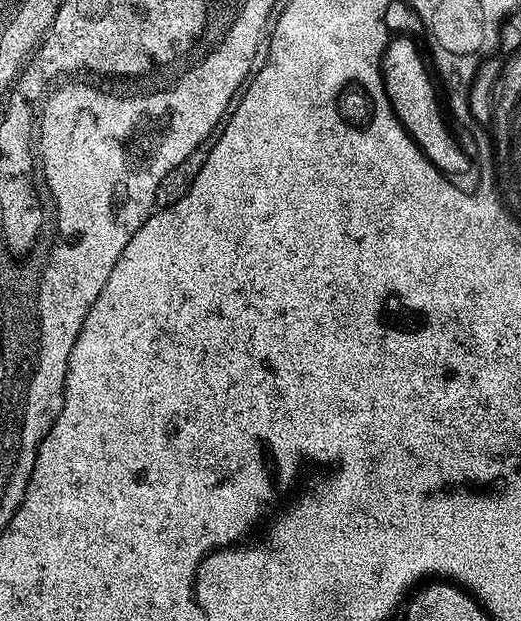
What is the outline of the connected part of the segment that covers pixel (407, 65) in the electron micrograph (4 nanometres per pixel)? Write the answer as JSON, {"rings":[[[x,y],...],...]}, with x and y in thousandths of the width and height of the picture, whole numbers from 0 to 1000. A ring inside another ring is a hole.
{"rings":[[[749,60],[739,89],[731,92],[731,106],[739,113],[739,126],[747,126],[747,151],[754,151],[754,164],[762,164],[762,177],[770,177],[770,190],[785,196],[785,219],[812,246],[827,256],[848,254],[875,259],[881,248],[881,229],[868,216],[854,216],[854,203],[846,203],[846,190],[839,190],[839,171],[831,171],[831,145],[823,145],[823,132],[816,132],[816,106],[820,93],[785,61]]]}

